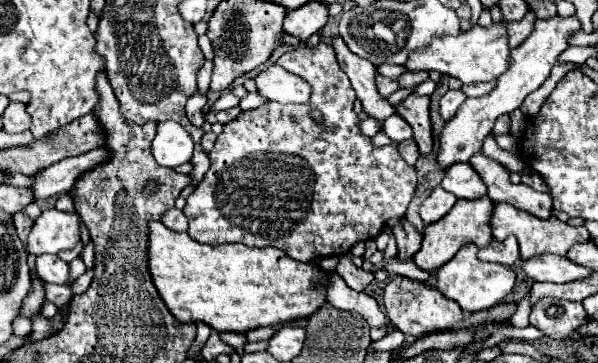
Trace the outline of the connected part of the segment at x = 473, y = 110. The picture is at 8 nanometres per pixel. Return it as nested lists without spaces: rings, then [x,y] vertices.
[[[552,17],[552,19],[538,19],[534,23],[534,31],[526,37],[526,41],[522,45],[518,45],[512,51],[512,63],[508,65],[508,71],[504,75],[498,77],[496,87],[478,99],[466,99],[460,105],[460,111],[456,111],[456,115],[446,121],[442,133],[440,133],[440,145],[438,145],[438,153],[436,153],[436,161],[440,165],[440,169],[448,169],[454,163],[468,163],[472,155],[476,155],[482,149],[484,139],[492,133],[494,123],[500,115],[504,113],[512,113],[514,109],[518,109],[522,105],[522,101],[526,99],[528,93],[536,91],[550,75],[552,65],[556,63],[558,55],[568,47],[568,39],[580,31],[580,21],[578,17]]]

